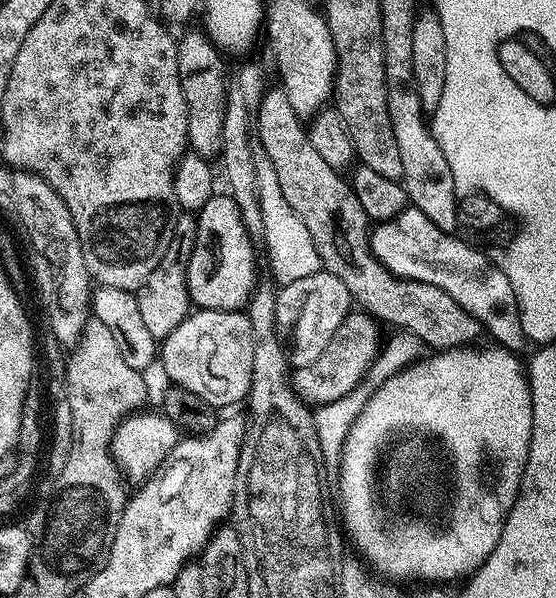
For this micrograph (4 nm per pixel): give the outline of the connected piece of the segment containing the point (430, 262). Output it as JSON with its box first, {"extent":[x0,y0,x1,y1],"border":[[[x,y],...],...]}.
{"extent":[370,206,527,353],"border":[[[412,206],[407,207],[407,209],[404,209],[402,212],[399,213],[398,216],[396,216],[394,219],[390,221],[383,221],[379,222],[372,230],[370,233],[370,239],[371,239],[371,249],[372,249],[372,254],[384,266],[387,267],[387,269],[394,274],[396,277],[401,277],[404,280],[409,280],[409,281],[416,281],[416,282],[422,282],[422,283],[430,283],[431,286],[436,286],[436,287],[441,287],[442,291],[446,291],[448,295],[464,311],[466,311],[467,314],[470,314],[470,316],[485,329],[486,333],[490,333],[493,337],[491,337],[498,345],[500,345],[501,348],[508,348],[512,352],[518,353],[521,352],[521,348],[525,345],[527,346],[527,338],[524,335],[524,332],[522,331],[522,323],[521,323],[521,313],[520,313],[520,308],[518,307],[517,303],[517,295],[514,294],[514,287],[511,286],[510,284],[510,279],[509,276],[506,275],[504,269],[496,262],[496,264],[488,259],[480,250],[472,247],[470,244],[466,243],[464,240],[459,238],[457,234],[453,233],[448,233],[442,231],[440,227],[435,226],[433,222],[430,221],[422,213],[422,211],[418,211],[417,208],[414,208]]]}

